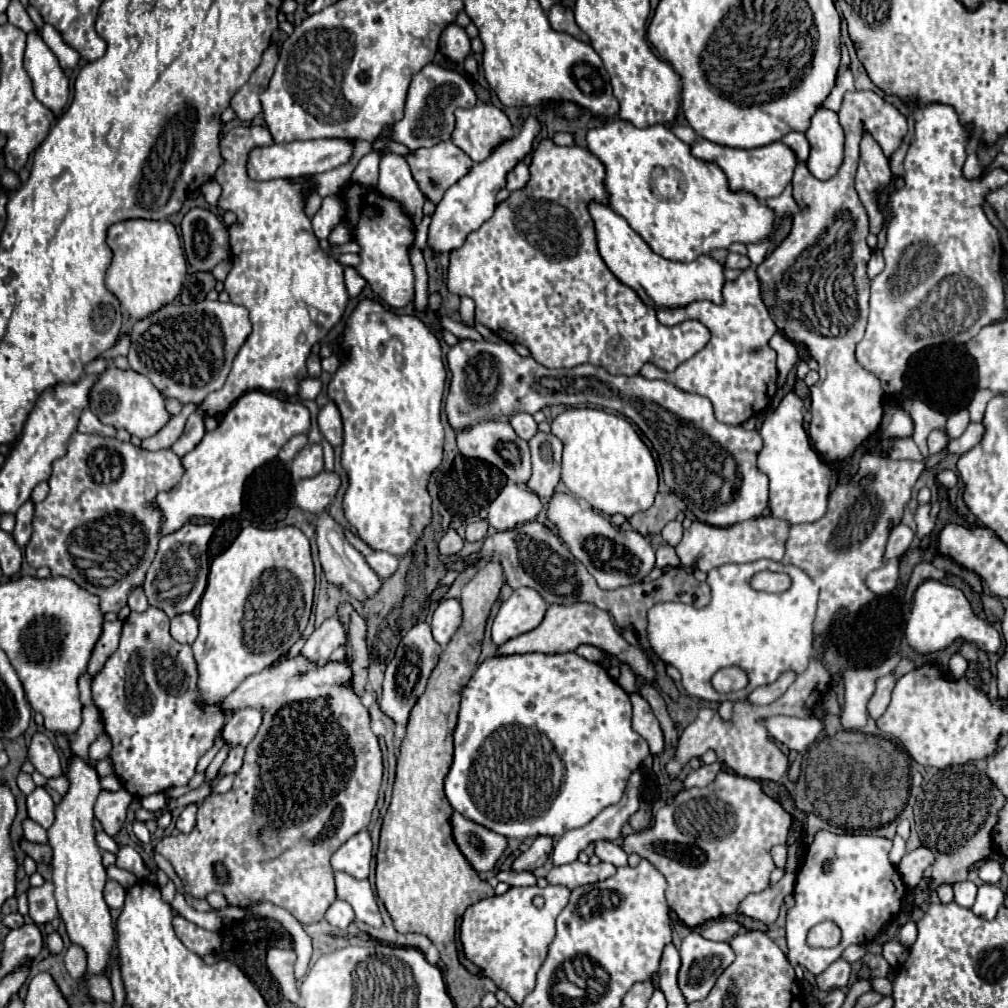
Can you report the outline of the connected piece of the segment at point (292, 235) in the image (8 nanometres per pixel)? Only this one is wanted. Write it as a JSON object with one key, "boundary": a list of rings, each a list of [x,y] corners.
{"boundary":[[[265,125],[233,127],[229,133],[221,137],[221,143],[219,143],[221,155],[225,159],[225,163],[215,173],[215,181],[223,189],[219,207],[223,211],[233,211],[237,215],[237,221],[229,227],[233,269],[225,279],[225,291],[229,293],[229,299],[233,303],[249,309],[253,333],[247,337],[245,345],[237,353],[225,385],[219,391],[209,393],[207,399],[203,401],[203,411],[211,415],[227,411],[245,391],[253,391],[253,389],[267,391],[267,393],[285,391],[287,395],[295,395],[297,379],[307,375],[305,359],[311,351],[311,345],[323,339],[329,333],[329,329],[335,323],[339,323],[349,299],[349,293],[343,281],[343,265],[319,247],[319,239],[313,233],[311,217],[305,213],[307,197],[315,193],[315,187],[309,185],[311,177],[273,179],[263,183],[263,181],[253,181],[247,175],[247,155],[251,153],[251,149],[265,147],[271,143],[275,141],[271,139],[271,133],[267,131]]]}

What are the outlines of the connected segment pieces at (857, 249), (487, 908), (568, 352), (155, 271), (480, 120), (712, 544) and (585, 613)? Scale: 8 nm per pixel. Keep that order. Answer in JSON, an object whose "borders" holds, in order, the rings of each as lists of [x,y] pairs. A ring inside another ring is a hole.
{"borders":[[[[853,91],[843,97],[843,105],[839,109],[839,121],[845,131],[845,159],[839,167],[837,175],[819,181],[815,179],[807,163],[799,163],[793,175],[793,197],[795,203],[801,207],[793,215],[791,233],[785,241],[775,247],[765,261],[757,267],[757,277],[761,283],[761,297],[769,309],[771,319],[775,321],[777,329],[785,333],[787,339],[793,343],[803,343],[809,351],[809,357],[819,363],[819,381],[811,387],[811,423],[809,423],[809,439],[813,441],[815,451],[827,463],[849,465],[857,447],[877,431],[883,415],[883,389],[875,375],[865,371],[855,361],[855,345],[863,339],[863,331],[867,325],[867,303],[869,303],[869,279],[867,279],[867,261],[871,257],[871,249],[867,247],[865,239],[869,235],[867,211],[863,211],[863,203],[859,203],[859,195],[855,191],[855,171],[859,163],[859,143],[863,135],[871,135],[883,153],[891,157],[903,143],[907,135],[907,121],[905,117],[891,105],[885,103],[873,91]]],[[[563,885],[541,887],[511,887],[503,895],[487,897],[471,905],[461,921],[463,955],[481,969],[481,977],[495,981],[517,1005],[535,989],[537,971],[547,957],[549,943],[555,937],[555,919],[569,901],[569,889]],[[543,895],[545,905],[537,909],[533,897]]],[[[543,139],[539,141],[537,149],[533,151],[533,157],[531,157],[531,163],[529,163],[529,173],[531,173],[531,179],[527,181],[527,187],[519,189],[519,191],[513,191],[511,197],[503,203],[497,205],[495,213],[491,219],[485,221],[485,225],[481,225],[477,231],[469,233],[467,235],[467,241],[461,249],[455,249],[449,257],[449,269],[447,269],[447,287],[451,293],[457,293],[457,295],[469,295],[477,309],[475,309],[475,319],[479,323],[483,323],[487,329],[491,329],[497,337],[501,337],[503,341],[507,343],[519,343],[519,345],[525,345],[529,351],[531,351],[531,357],[549,367],[549,369],[557,369],[557,367],[575,367],[575,365],[581,365],[581,363],[591,363],[591,365],[599,365],[603,367],[605,371],[609,371],[611,375],[637,375],[639,369],[645,365],[645,363],[653,363],[655,367],[663,369],[663,371],[675,371],[683,361],[687,361],[691,355],[695,355],[697,351],[701,351],[707,341],[709,341],[709,331],[703,323],[699,321],[685,321],[685,323],[679,323],[675,327],[665,327],[657,321],[657,315],[655,315],[655,309],[653,307],[647,307],[639,297],[637,293],[623,285],[609,269],[607,265],[603,263],[603,259],[599,257],[599,251],[597,251],[597,239],[595,239],[595,229],[593,229],[593,219],[589,215],[589,203],[591,201],[597,201],[597,203],[603,203],[603,205],[609,205],[607,203],[607,187],[603,187],[603,179],[607,175],[601,159],[595,159],[595,155],[591,155],[589,149],[585,147],[557,147],[551,143],[551,139]]],[[[125,219],[109,227],[107,243],[113,249],[113,261],[105,275],[107,289],[121,301],[121,305],[125,305],[133,319],[143,319],[159,307],[175,301],[187,275],[187,261],[173,223]]],[[[477,103],[471,109],[457,109],[455,119],[457,127],[451,141],[475,163],[487,159],[503,139],[515,137],[509,117],[495,105]]],[[[759,515],[731,527],[715,527],[701,521],[693,521],[693,525],[685,529],[685,535],[677,545],[677,557],[683,567],[701,569],[701,571],[711,571],[713,567],[725,563],[749,563],[757,559],[781,561],[785,553],[787,535],[789,535],[789,523],[775,519],[771,515],[765,517]]],[[[573,603],[571,607],[563,607],[563,605],[549,605],[545,619],[539,627],[535,627],[533,631],[527,631],[515,639],[509,639],[505,645],[499,647],[501,655],[511,655],[511,653],[531,653],[531,651],[541,651],[541,653],[565,653],[565,651],[575,651],[581,643],[589,643],[595,645],[603,651],[607,651],[609,655],[619,657],[623,663],[629,663],[633,667],[633,671],[643,677],[645,681],[653,681],[655,679],[655,671],[651,669],[649,661],[643,657],[643,653],[635,647],[631,647],[623,637],[619,637],[619,633],[615,631],[615,625],[611,621],[611,615],[591,603]]]]}

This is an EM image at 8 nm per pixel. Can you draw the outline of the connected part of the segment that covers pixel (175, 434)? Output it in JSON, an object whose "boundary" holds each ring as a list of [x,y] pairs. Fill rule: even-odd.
{"boundary":[[[195,403],[185,405],[179,415],[173,415],[173,417],[169,419],[169,423],[167,423],[159,433],[155,433],[153,437],[147,437],[147,439],[141,443],[141,447],[143,447],[143,449],[149,449],[149,451],[159,451],[159,449],[171,447],[171,445],[179,439],[179,435],[183,433],[183,427],[185,427],[187,417],[189,417],[191,413],[195,413],[195,411],[199,411],[199,405],[195,405]]]}

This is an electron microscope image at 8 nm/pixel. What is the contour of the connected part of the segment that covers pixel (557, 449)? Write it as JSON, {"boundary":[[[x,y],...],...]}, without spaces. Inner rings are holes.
{"boundary":[[[537,433],[529,439],[533,475],[527,481],[527,487],[539,497],[549,499],[555,493],[557,483],[561,481],[561,453],[563,443],[553,433]]]}

